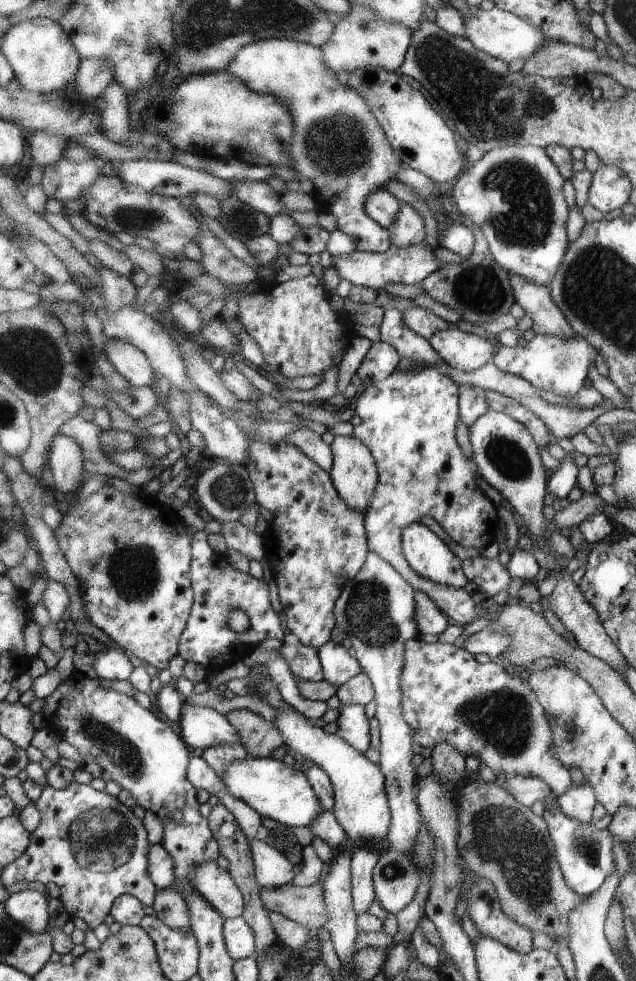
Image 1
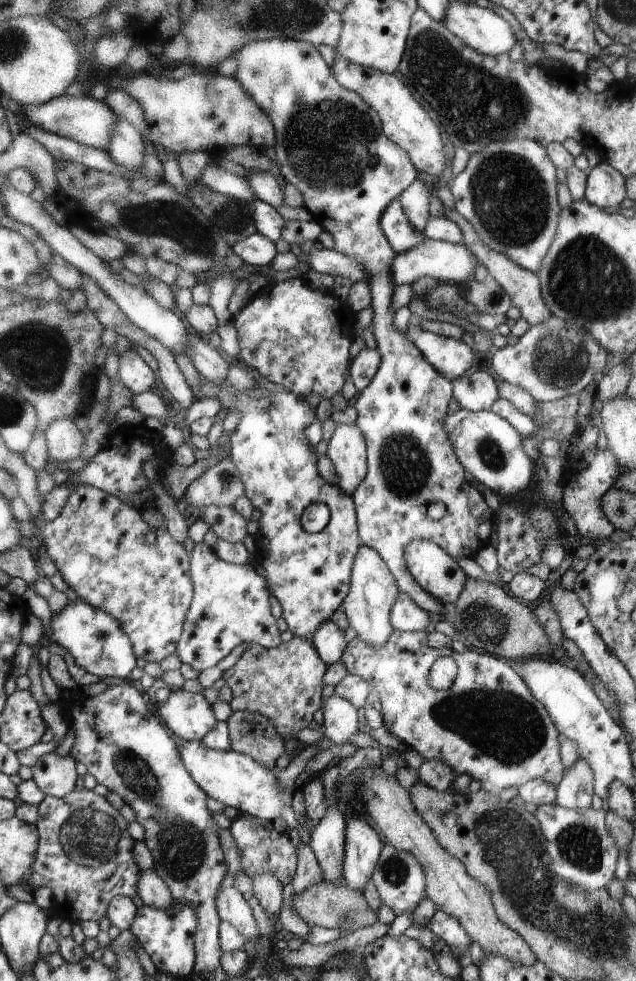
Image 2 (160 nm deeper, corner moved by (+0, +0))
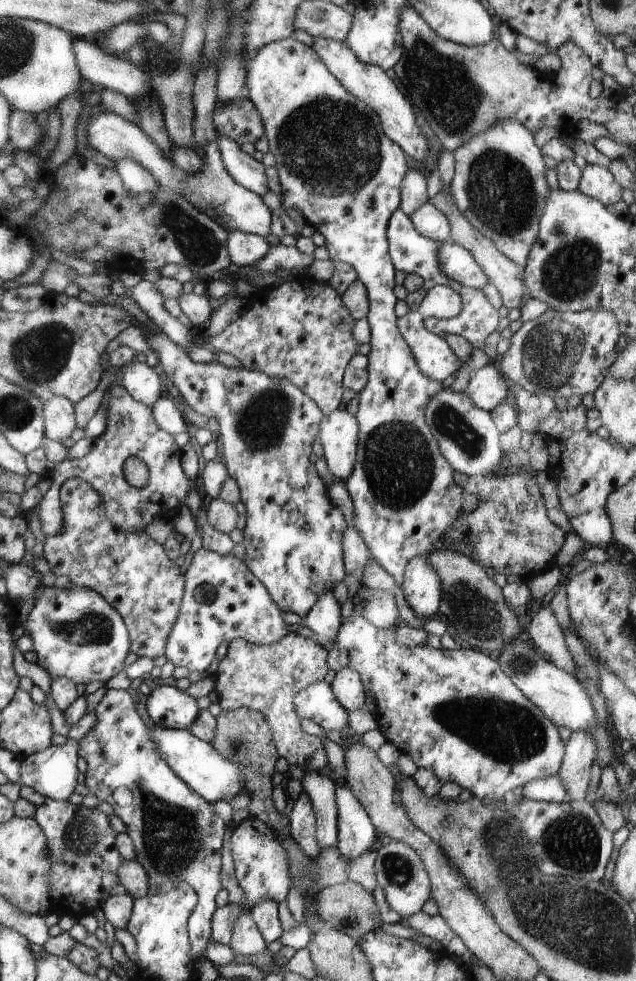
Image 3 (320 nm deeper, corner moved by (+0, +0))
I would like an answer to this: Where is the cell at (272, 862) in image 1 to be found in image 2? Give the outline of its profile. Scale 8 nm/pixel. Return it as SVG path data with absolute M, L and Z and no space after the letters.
M260 873L253 882L254 896L272 921L279 920L283 905L283 884L272 873Z

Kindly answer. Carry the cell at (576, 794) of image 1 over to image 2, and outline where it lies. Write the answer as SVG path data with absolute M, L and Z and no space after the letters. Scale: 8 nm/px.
M579 757L563 773L562 780L556 786L555 804L575 811L590 807L595 794L595 778L590 765Z

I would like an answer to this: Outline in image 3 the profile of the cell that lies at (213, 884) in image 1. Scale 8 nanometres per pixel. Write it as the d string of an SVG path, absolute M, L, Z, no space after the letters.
M244 912L235 922L233 935L227 945L236 955L256 956L267 949L268 943L260 934L253 918Z

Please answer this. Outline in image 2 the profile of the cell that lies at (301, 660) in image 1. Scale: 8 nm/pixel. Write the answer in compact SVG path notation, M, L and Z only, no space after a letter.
M292 637L287 642L281 642L277 647L267 649L263 646L257 644L248 645L247 648L244 650L240 658L237 659L237 662L227 670L225 670L222 674L222 678L224 678L224 682L227 682L228 688L232 690L232 700L228 703L231 706L233 711L248 711L248 712L255 712L260 713L264 717L268 717L269 721L273 724L273 727L279 732L282 737L282 740L285 744L285 752L294 752L300 746L300 740L298 739L298 732L300 730L304 730L304 728L308 728L308 724L313 719L314 713L319 712L321 708L321 701L322 701L322 678L324 678L324 673L327 671L327 664L320 658L320 655L316 652L314 645L310 639L306 637Z

